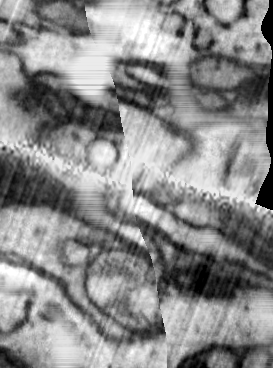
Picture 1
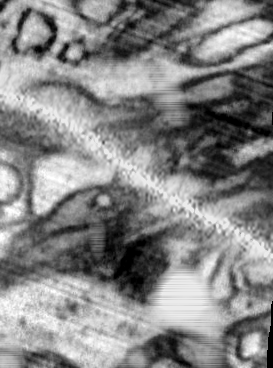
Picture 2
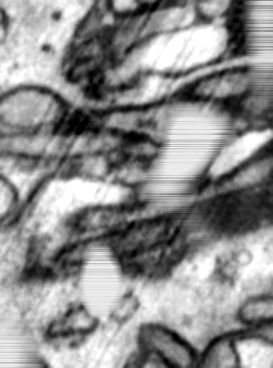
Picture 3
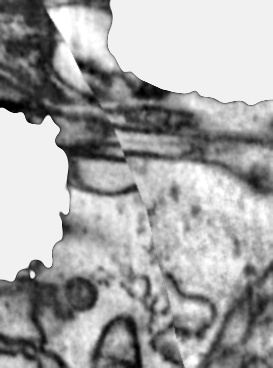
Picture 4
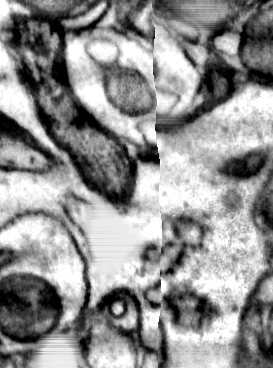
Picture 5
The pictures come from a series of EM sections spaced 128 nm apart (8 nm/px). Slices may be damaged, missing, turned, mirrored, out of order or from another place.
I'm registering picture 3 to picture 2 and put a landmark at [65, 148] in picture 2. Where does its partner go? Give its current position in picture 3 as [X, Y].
[57, 165]

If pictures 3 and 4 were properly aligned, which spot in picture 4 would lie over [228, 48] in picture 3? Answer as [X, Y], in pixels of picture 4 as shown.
[34, 59]

